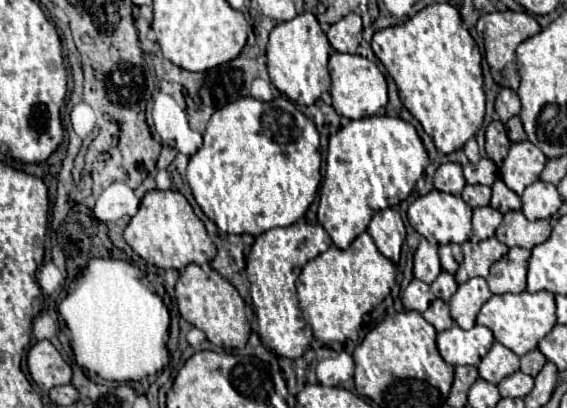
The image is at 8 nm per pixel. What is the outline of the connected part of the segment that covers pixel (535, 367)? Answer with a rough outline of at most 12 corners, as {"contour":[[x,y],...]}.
{"contour":[[533,350],[521,358],[521,370],[537,376],[545,366],[545,356]]}

